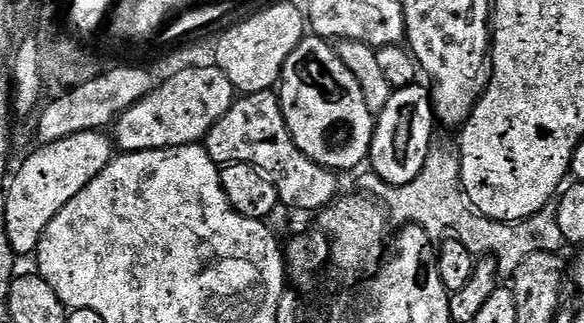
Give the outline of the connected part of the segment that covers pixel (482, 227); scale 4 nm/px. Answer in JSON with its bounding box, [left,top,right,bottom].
[362,144,564,275]

